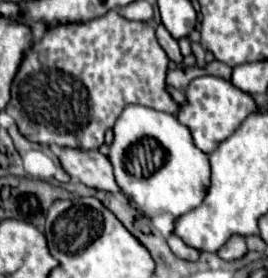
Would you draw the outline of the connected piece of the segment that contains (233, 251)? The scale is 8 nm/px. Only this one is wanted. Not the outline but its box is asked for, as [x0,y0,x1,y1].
[218,235,246,261]

